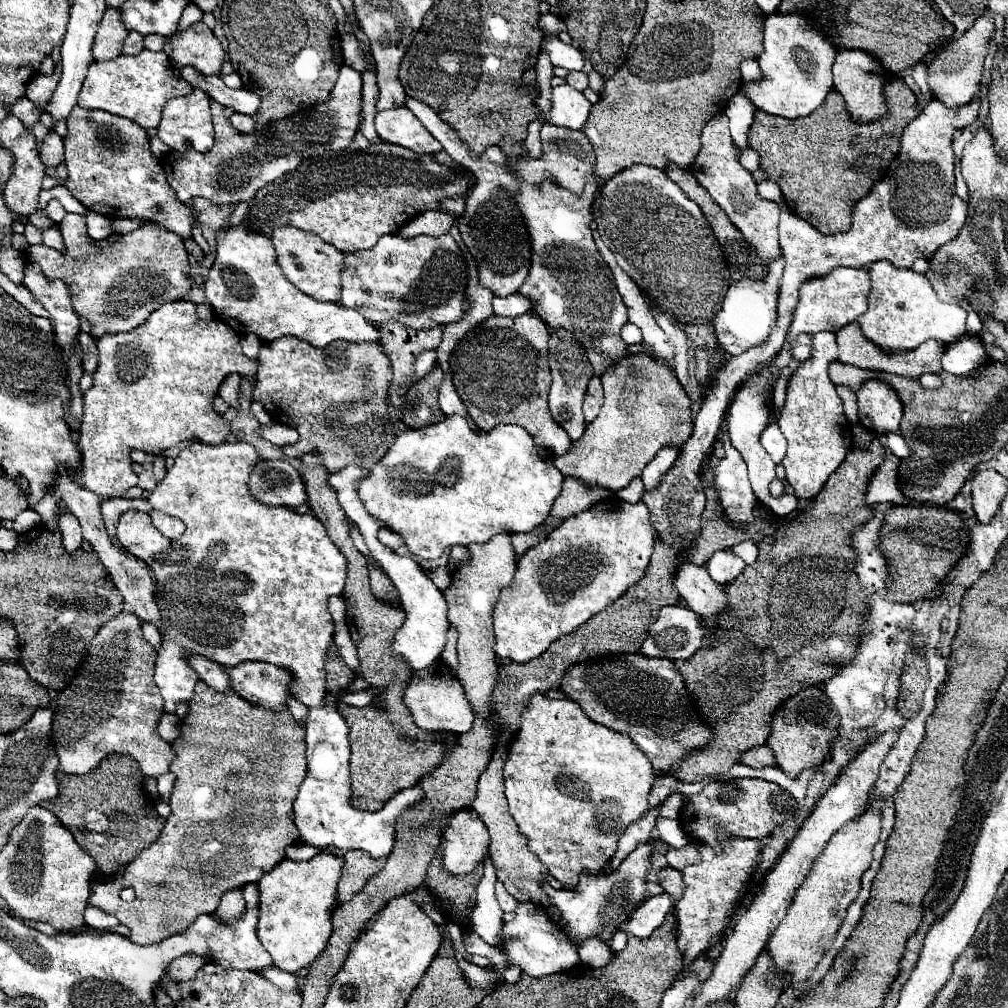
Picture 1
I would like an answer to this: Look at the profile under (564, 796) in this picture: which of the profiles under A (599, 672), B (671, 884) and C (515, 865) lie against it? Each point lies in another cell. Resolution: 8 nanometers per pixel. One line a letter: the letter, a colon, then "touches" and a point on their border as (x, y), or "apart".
A: touches (615, 731)
B: apart
C: touches (513, 816)

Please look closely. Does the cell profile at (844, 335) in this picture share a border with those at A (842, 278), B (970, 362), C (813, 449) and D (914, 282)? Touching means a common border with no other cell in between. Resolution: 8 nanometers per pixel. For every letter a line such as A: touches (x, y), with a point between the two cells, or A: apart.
A: touches (845, 325)
B: touches (941, 358)
C: touches (837, 346)
D: touches (895, 349)

